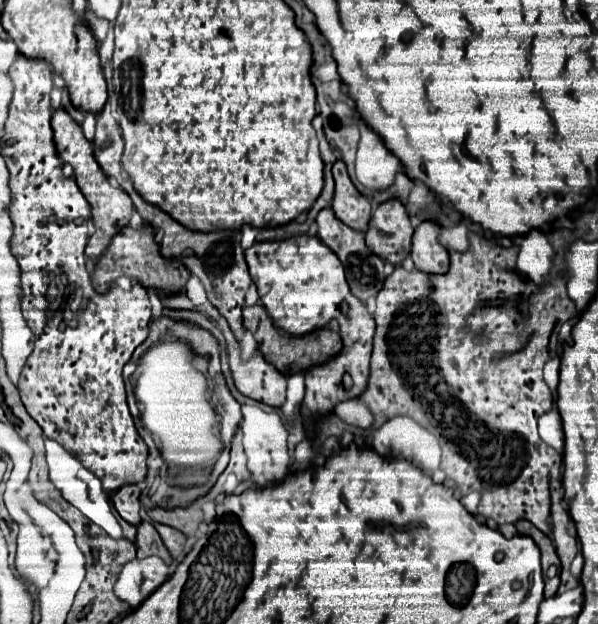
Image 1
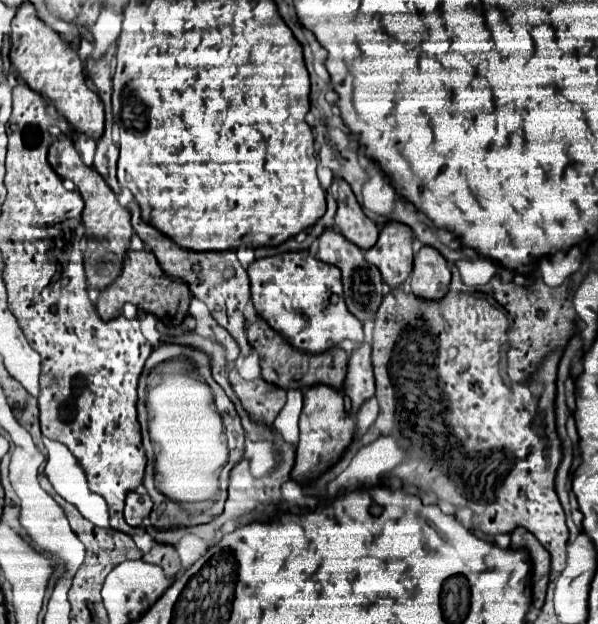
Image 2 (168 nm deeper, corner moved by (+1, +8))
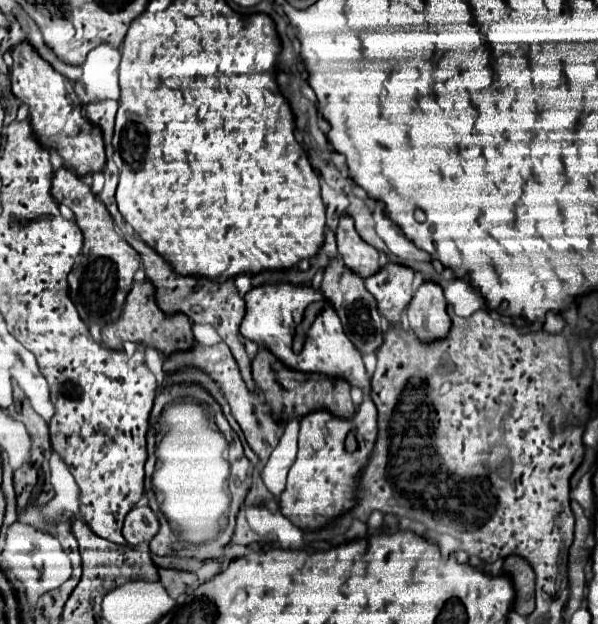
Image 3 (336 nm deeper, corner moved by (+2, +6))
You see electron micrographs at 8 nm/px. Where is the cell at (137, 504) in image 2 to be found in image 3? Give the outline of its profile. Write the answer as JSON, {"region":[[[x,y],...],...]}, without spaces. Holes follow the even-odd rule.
{"region":[[[134,506],[124,520],[122,534],[128,544],[150,542],[150,538],[158,532],[158,518],[148,506]]]}

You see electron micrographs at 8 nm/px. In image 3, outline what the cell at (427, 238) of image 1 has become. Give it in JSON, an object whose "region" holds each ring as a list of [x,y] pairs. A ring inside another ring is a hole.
{"region":[[[424,280],[408,306],[410,328],[420,340],[444,338],[448,334],[450,316],[446,312],[446,306],[448,304],[444,300],[444,290],[436,282]]]}

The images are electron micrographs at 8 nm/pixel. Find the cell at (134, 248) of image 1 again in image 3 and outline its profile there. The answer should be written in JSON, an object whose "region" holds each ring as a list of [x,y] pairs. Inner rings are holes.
{"region":[[[144,280],[144,282],[134,282],[128,298],[122,306],[122,314],[116,322],[104,324],[102,326],[102,342],[108,348],[122,348],[122,342],[132,340],[138,344],[148,344],[158,348],[164,354],[172,354],[176,350],[188,350],[192,348],[194,336],[190,330],[190,320],[186,314],[162,314],[162,310],[156,306],[156,288],[152,286],[152,282]]]}

